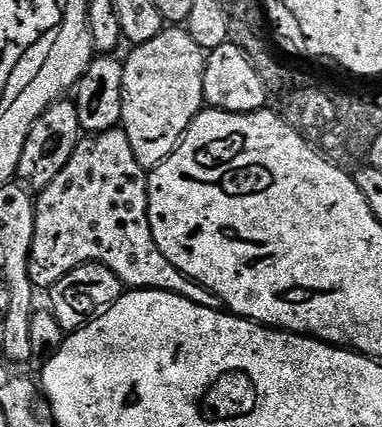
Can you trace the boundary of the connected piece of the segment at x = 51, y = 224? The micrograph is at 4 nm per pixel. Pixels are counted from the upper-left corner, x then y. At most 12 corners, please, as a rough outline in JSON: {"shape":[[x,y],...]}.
{"shape":[[124,129],[82,139],[35,204],[29,278],[99,263],[222,308],[159,251]]}

